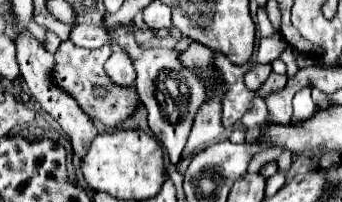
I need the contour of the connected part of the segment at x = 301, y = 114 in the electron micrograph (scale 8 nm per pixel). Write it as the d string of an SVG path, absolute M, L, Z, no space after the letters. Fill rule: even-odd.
M306 87L302 91L296 93L294 97L294 113L292 113L292 123L304 123L308 119L312 119L312 113L316 113L316 105L310 97L310 89Z

